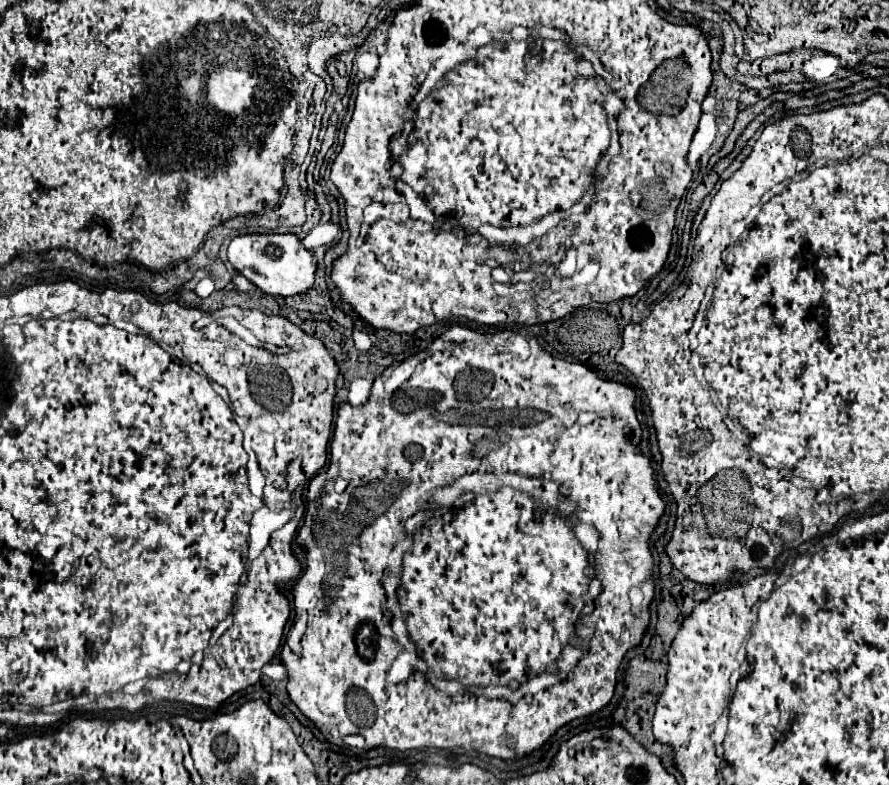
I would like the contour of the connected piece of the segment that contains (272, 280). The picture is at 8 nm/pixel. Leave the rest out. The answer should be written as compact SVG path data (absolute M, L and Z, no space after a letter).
M244 234L228 246L228 260L238 274L270 296L296 296L314 286L314 256L300 244L296 234Z

